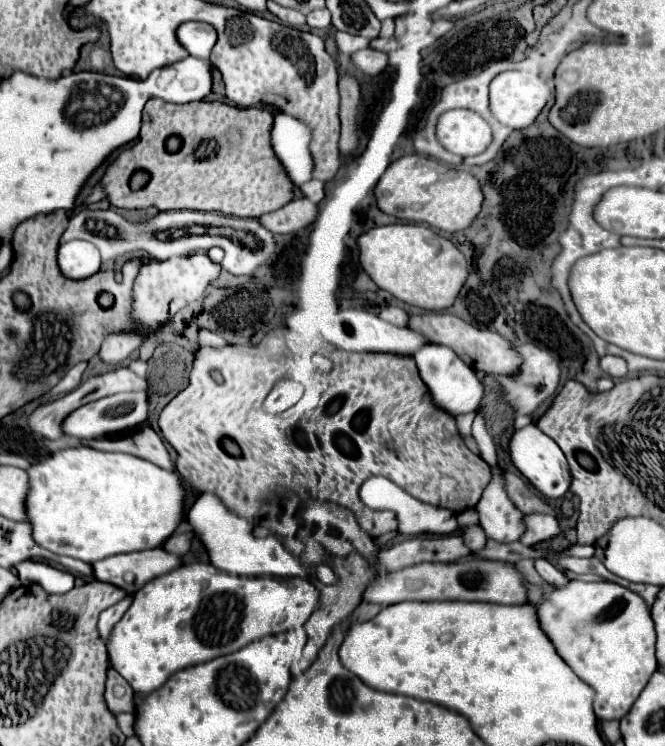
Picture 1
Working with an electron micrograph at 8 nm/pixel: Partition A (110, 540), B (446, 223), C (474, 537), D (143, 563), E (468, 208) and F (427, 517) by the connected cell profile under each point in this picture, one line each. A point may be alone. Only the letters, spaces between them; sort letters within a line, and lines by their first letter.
A
B E
C
D
F

